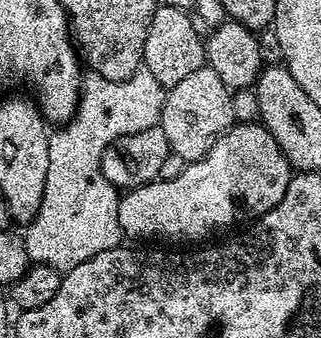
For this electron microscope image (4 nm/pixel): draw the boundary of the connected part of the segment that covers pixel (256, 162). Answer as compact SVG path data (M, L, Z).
M236 123L219 138L218 143L207 152L200 161L192 161L184 164L181 175L177 175L177 179L169 179L168 181L160 181L158 179L149 182L147 185L137 186L130 191L124 192L119 199L119 225L123 228L124 234L130 237L172 237L175 241L195 241L198 237L207 237L214 229L223 229L226 225L231 225L234 221L246 222L248 219L254 219L265 215L277 203L281 203L281 199L285 195L285 191L289 187L293 170L291 164L287 162L287 157L279 150L279 144L273 139L273 135L262 123Z

